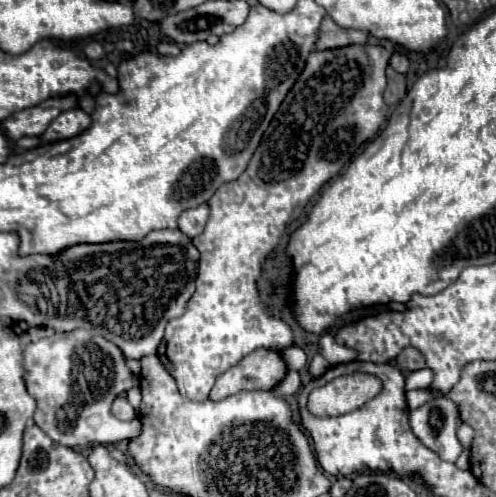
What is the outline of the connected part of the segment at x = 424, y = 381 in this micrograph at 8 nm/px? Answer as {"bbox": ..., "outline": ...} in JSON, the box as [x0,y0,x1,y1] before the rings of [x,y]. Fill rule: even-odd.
{"bbox":[405,369,433,391],"outline":[[[421,369],[421,371],[413,371],[405,377],[405,391],[409,389],[427,389],[433,381],[433,373],[431,369]]]}

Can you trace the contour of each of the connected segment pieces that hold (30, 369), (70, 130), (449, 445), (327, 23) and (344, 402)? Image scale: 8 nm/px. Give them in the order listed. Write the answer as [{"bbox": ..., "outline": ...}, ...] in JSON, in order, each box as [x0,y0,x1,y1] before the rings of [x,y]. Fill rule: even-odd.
[{"bbox":[23,329,141,447],"outline":[[[75,329],[39,339],[23,349],[23,381],[37,401],[35,425],[53,441],[65,447],[85,447],[89,443],[119,443],[135,437],[141,429],[137,421],[119,421],[111,415],[111,403],[127,389],[139,385],[131,381],[121,349],[101,335]]]},{"bbox":[43,107,91,141],"outline":[[[79,107],[65,111],[47,127],[47,131],[43,133],[43,141],[61,141],[75,137],[89,127],[89,121],[91,121],[89,113],[85,113]]]},{"bbox":[409,397,463,463],"outline":[[[433,397],[425,405],[411,409],[409,423],[415,437],[443,461],[453,463],[461,455],[463,445],[457,439],[461,417],[457,405],[449,401],[449,397]]]},{"bbox":[317,15,367,49],"outline":[[[325,15],[319,27],[319,39],[317,39],[317,49],[331,49],[331,47],[343,47],[351,43],[365,43],[367,33],[359,29],[343,29],[335,25],[335,21]]]},{"bbox":[307,373,381,417],"outline":[[[369,373],[343,375],[319,389],[313,389],[307,407],[317,417],[343,415],[353,409],[359,409],[379,391],[381,391],[381,381],[377,381],[377,377]]]}]

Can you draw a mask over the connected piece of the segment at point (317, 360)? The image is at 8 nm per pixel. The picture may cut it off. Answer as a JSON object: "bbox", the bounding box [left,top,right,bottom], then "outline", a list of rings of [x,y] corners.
{"bbox":[309,353,327,377],"outline":[[[317,353],[317,355],[309,361],[309,373],[311,373],[313,377],[319,377],[319,375],[325,373],[325,371],[327,371],[327,359]]]}

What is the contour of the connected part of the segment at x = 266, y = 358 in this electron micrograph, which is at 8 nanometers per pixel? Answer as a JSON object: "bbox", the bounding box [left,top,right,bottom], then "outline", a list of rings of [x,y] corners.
{"bbox":[209,349,287,401],"outline":[[[255,349],[251,355],[241,359],[217,379],[209,399],[221,401],[239,391],[273,389],[285,377],[285,373],[287,365],[279,351]]]}

